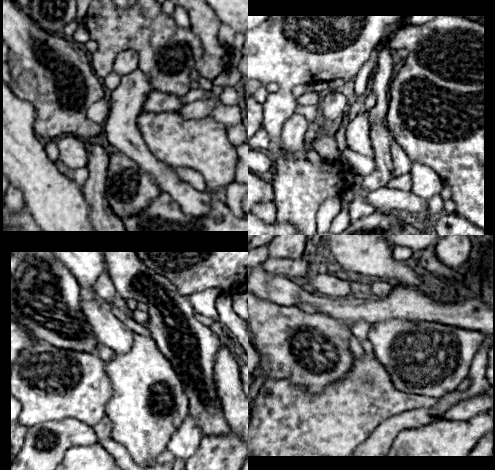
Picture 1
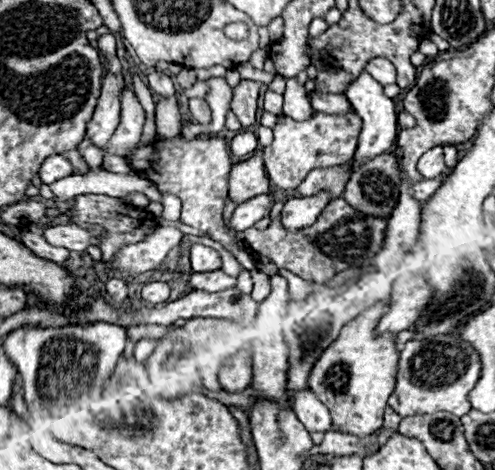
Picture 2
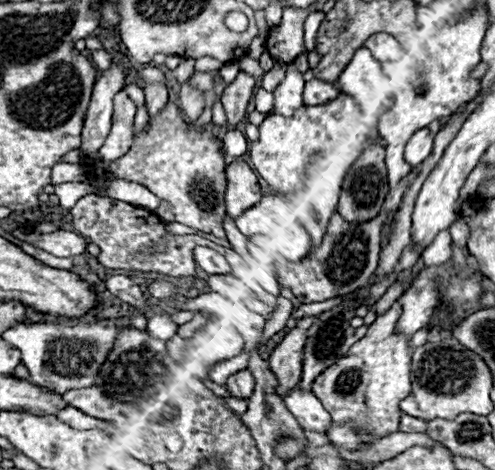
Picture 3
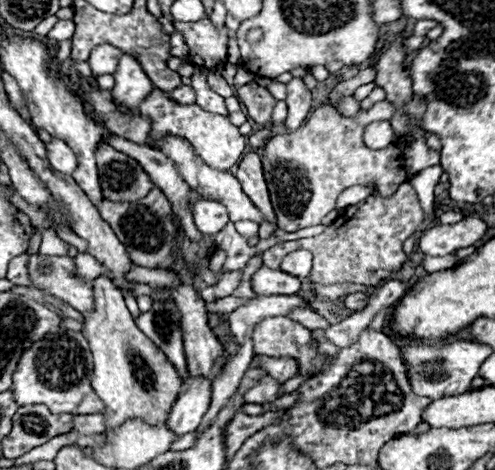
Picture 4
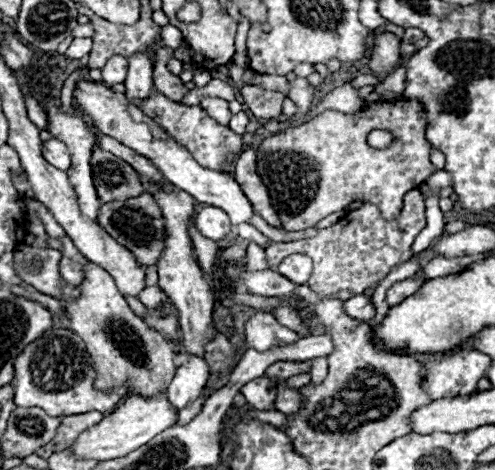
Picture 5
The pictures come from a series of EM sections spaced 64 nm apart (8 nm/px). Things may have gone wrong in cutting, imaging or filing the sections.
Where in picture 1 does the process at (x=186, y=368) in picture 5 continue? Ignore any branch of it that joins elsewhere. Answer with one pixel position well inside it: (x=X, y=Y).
(x=186, y=443)

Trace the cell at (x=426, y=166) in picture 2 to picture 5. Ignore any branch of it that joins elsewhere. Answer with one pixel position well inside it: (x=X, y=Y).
(x=56, y=153)

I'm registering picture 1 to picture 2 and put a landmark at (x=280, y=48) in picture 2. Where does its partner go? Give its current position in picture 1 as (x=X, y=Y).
(x=219, y=48)

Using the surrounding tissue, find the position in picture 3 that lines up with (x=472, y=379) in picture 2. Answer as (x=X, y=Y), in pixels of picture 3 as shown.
(x=489, y=381)

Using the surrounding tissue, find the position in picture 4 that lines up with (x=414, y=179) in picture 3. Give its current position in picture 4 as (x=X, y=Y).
(x=73, y=189)

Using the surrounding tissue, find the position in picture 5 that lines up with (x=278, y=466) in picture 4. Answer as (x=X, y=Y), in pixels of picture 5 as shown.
(x=268, y=466)

